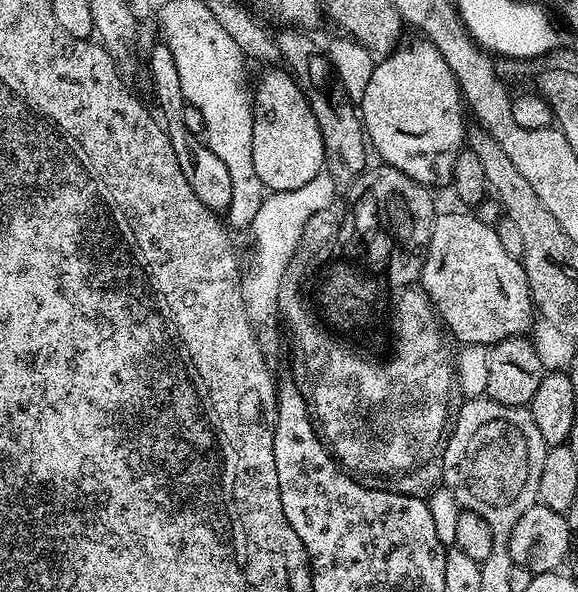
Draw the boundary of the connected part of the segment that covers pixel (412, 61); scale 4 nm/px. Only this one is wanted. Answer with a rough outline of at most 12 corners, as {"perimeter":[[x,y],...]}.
{"perimeter":[[429,40],[376,64],[361,116],[382,164],[436,187],[465,102]]}

